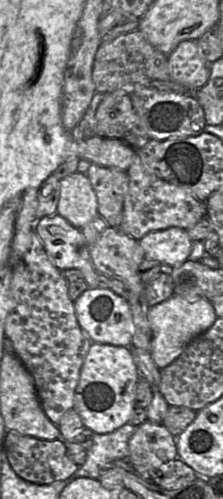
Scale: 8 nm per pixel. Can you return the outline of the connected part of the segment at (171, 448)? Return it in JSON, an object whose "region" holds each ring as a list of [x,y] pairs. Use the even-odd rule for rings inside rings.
{"region":[[[149,420],[137,426],[128,447],[128,457],[123,460],[128,460],[131,465],[143,464],[156,469],[178,458],[176,437],[162,424]]]}

